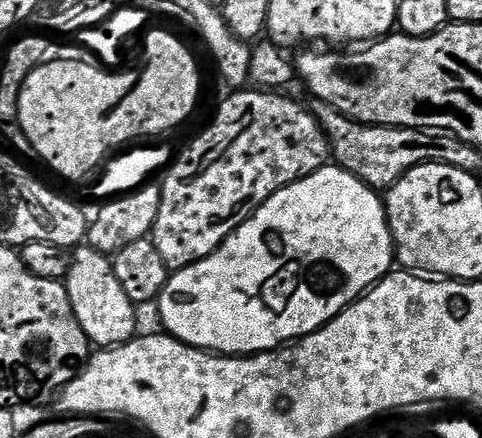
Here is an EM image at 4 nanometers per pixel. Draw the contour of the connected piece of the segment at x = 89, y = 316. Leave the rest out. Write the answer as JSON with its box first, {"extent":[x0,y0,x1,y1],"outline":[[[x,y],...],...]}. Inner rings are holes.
{"extent":[63,244,139,348],"outline":[[[87,244],[76,247],[72,255],[73,266],[63,281],[67,288],[67,296],[71,300],[71,308],[75,312],[75,320],[79,320],[90,343],[97,348],[108,348],[122,346],[124,342],[132,342],[139,334],[138,307],[119,285],[110,255],[100,254],[98,250]]]}

